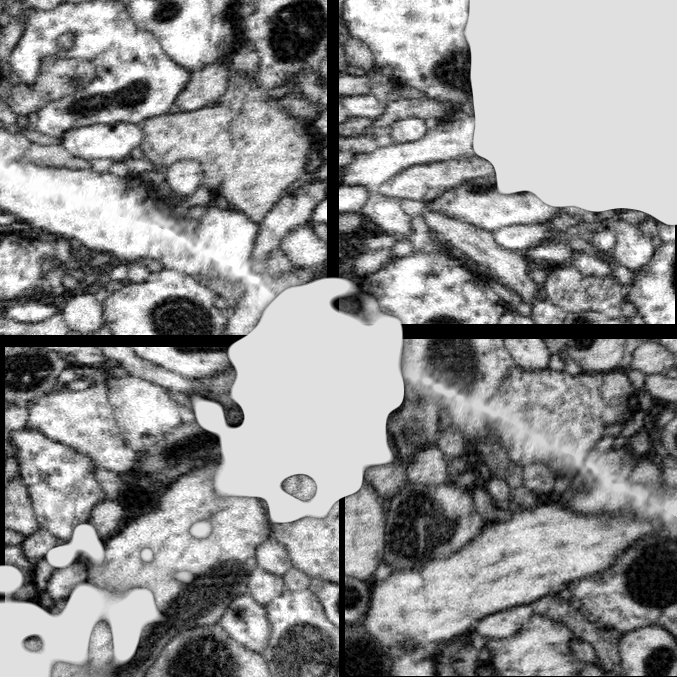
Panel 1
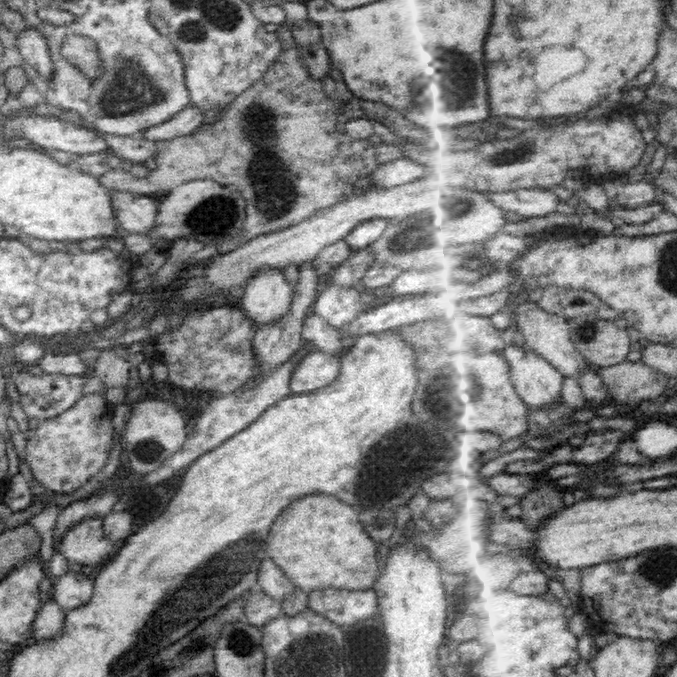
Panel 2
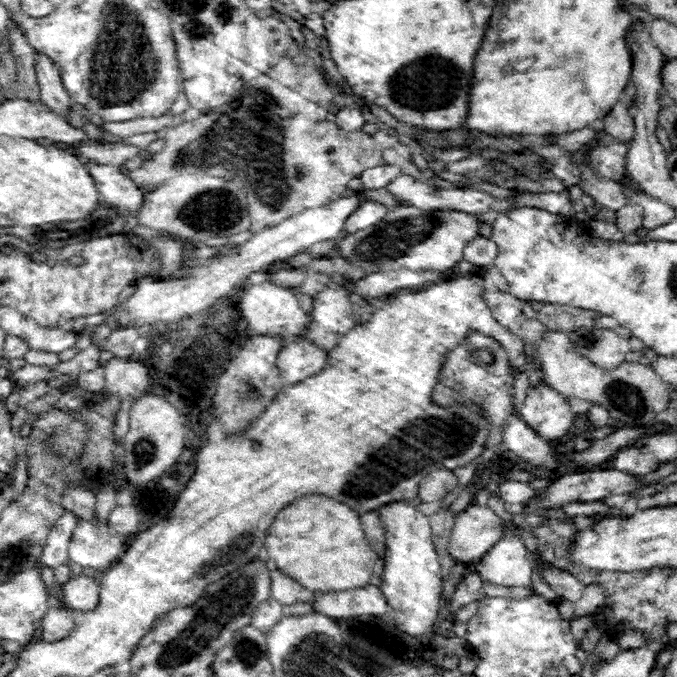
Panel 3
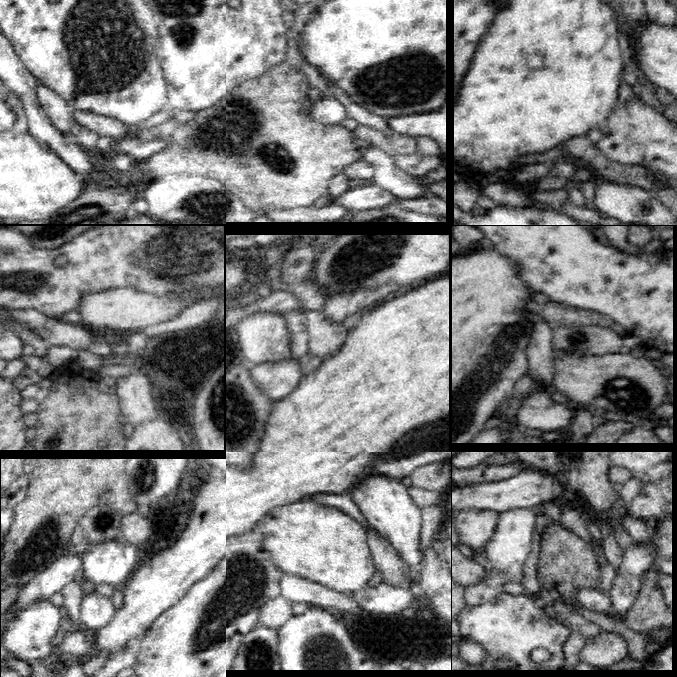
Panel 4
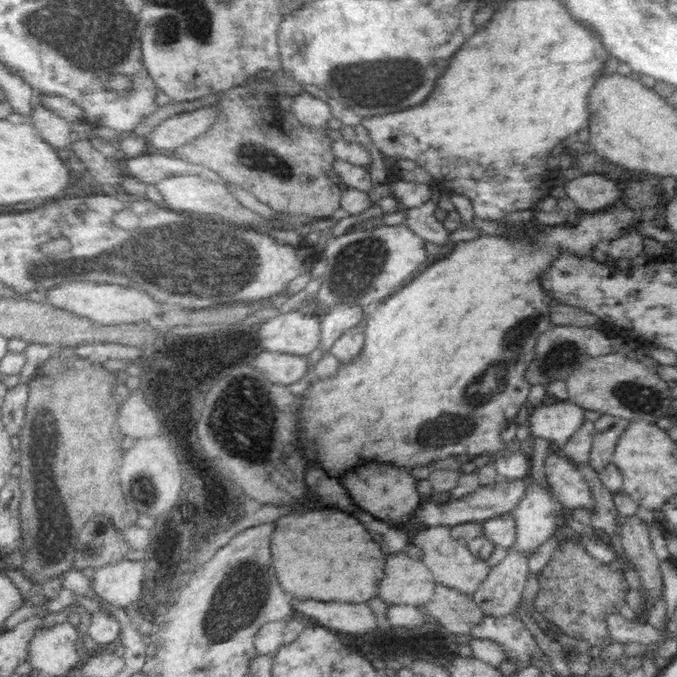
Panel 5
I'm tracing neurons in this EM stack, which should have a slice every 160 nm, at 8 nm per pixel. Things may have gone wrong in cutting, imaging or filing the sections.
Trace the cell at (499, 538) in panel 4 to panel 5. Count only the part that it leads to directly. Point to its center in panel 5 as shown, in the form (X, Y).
(537, 518)

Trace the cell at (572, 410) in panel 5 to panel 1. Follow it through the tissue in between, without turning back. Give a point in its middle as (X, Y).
(526, 347)

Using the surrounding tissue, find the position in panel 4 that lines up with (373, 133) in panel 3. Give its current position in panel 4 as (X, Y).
(366, 127)

